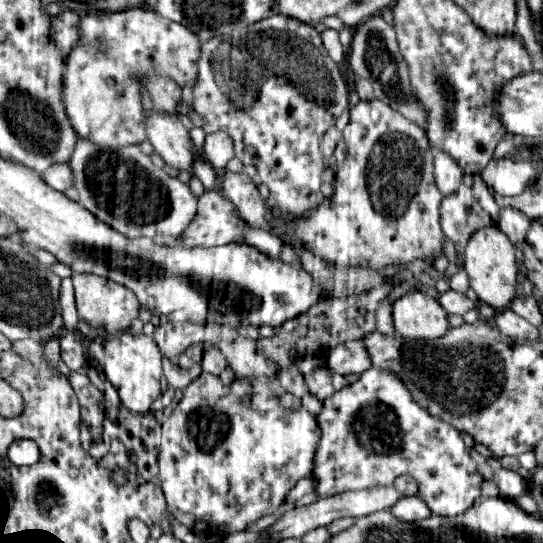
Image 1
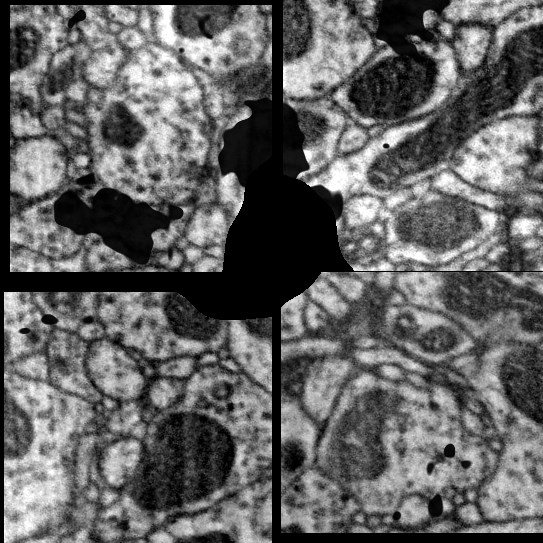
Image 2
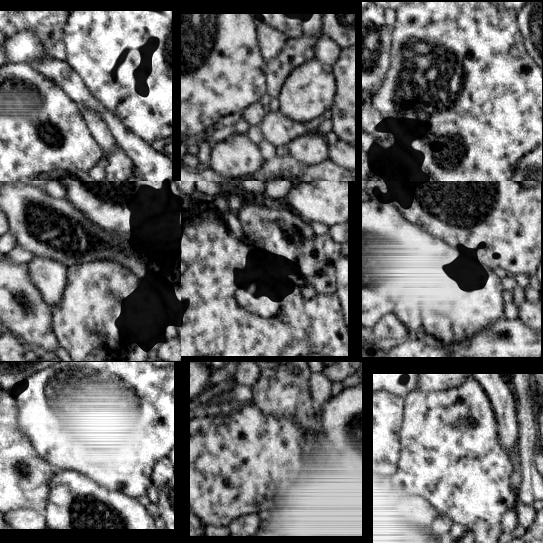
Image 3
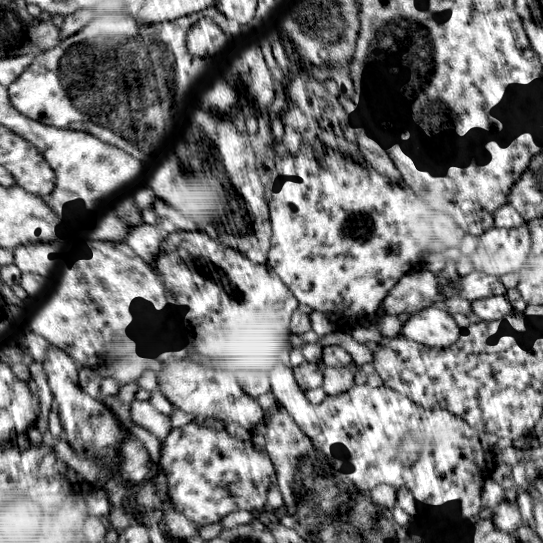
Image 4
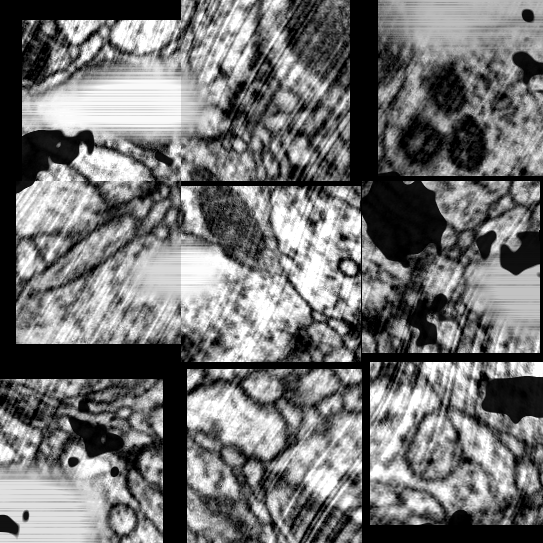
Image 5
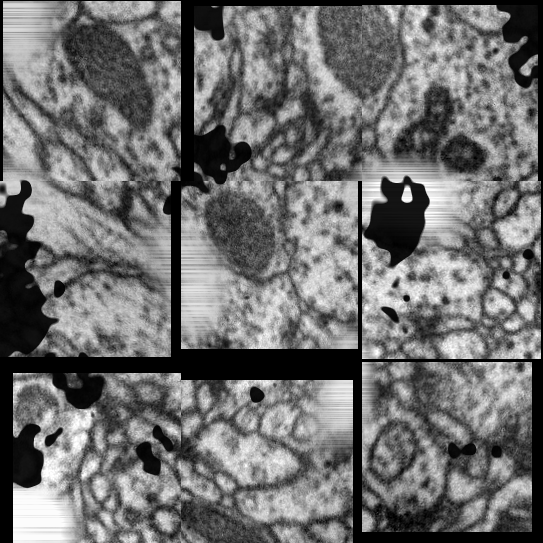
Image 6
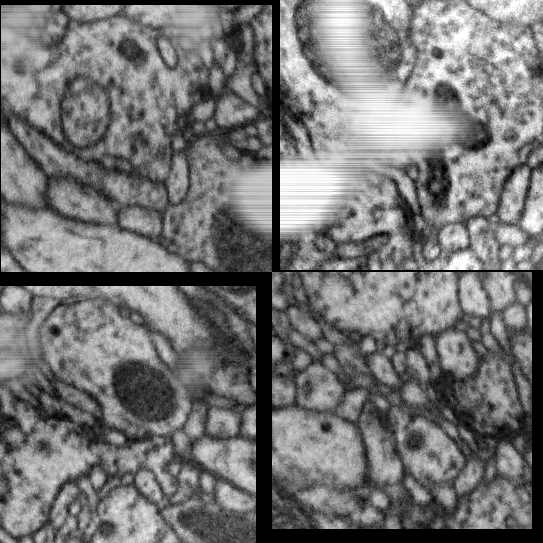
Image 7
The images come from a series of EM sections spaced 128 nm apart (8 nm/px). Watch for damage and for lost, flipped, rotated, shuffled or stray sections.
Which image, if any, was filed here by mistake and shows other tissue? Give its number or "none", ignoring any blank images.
none

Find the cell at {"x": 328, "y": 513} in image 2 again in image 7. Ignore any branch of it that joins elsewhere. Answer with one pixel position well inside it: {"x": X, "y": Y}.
{"x": 145, "y": 104}

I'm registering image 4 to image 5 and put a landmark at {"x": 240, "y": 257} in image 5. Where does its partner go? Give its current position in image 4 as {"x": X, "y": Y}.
{"x": 241, "y": 256}

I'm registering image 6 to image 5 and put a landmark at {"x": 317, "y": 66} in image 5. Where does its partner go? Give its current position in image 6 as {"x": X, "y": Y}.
{"x": 347, "y": 73}

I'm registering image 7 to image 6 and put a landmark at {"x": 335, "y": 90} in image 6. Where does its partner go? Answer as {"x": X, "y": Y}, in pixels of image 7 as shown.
{"x": 318, "y": 89}

